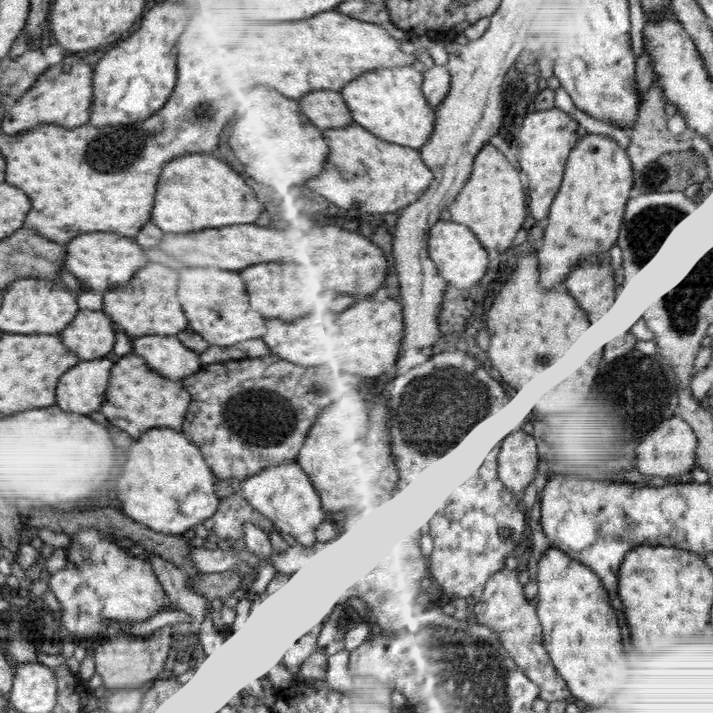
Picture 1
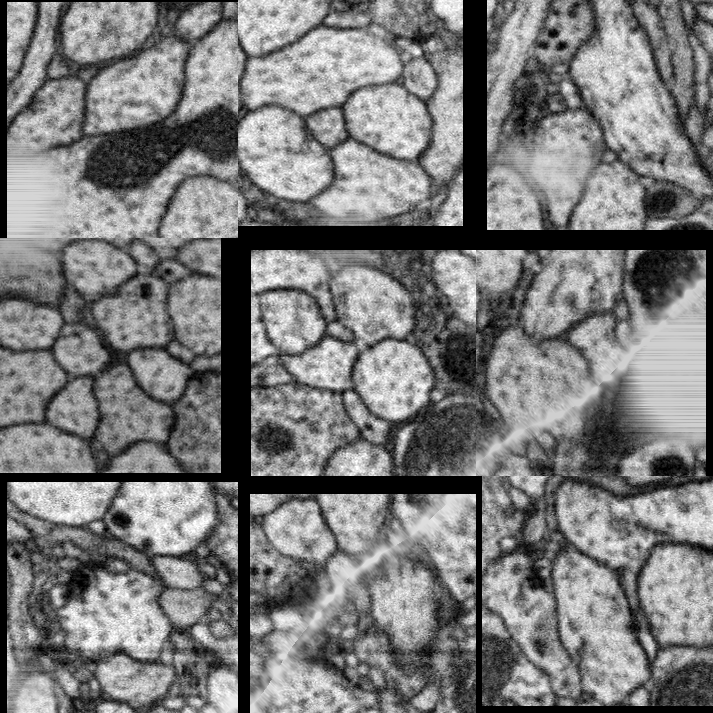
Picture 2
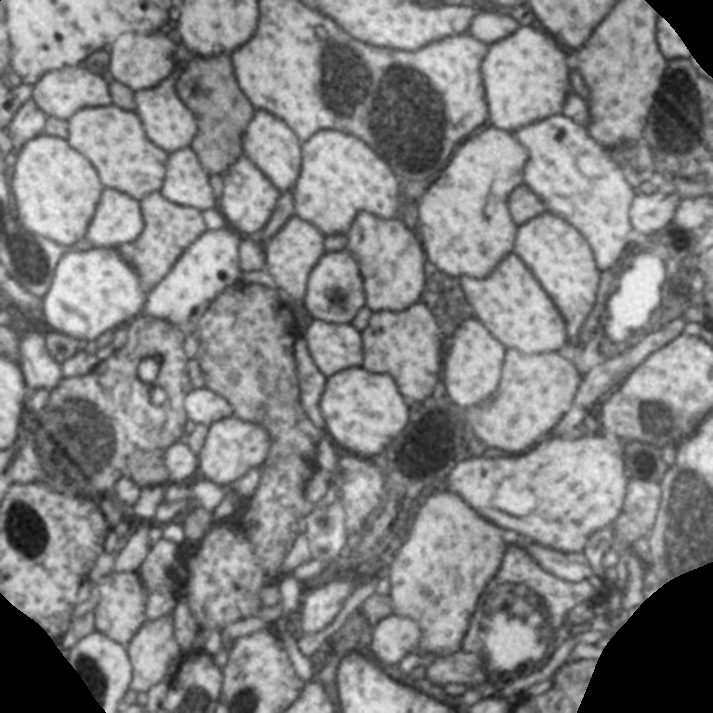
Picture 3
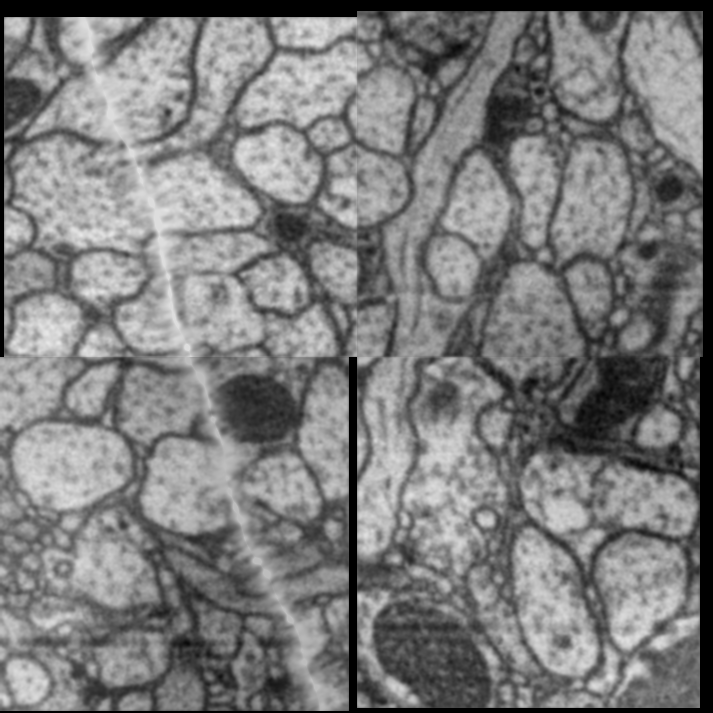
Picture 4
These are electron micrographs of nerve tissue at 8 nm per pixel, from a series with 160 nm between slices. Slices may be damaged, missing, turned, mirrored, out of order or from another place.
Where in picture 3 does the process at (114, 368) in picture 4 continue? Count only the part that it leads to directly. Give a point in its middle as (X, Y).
(119, 222)

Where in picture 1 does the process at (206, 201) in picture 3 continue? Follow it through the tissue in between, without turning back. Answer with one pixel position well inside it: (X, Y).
(92, 336)

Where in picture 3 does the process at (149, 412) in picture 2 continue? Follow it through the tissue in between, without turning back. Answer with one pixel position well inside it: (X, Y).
(169, 230)

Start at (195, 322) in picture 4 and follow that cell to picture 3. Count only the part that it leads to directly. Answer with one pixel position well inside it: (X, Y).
(290, 254)

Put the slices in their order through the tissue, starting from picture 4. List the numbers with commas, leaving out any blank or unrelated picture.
4, 1, 2, 3

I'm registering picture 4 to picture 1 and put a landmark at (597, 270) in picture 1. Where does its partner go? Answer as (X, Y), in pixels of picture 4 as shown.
(596, 292)

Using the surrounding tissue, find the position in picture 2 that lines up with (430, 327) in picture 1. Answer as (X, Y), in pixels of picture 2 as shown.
(446, 361)

